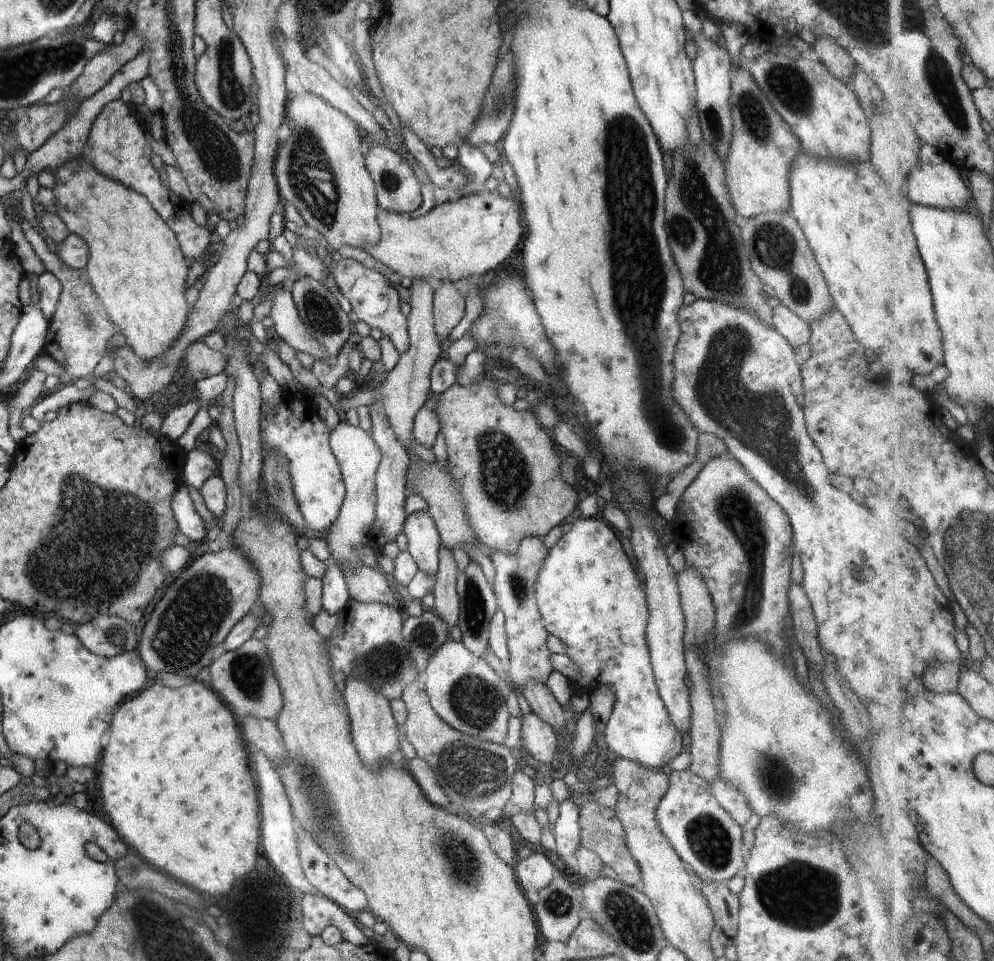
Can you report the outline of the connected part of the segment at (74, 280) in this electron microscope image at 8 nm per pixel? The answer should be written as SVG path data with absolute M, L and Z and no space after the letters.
M27 220L19 225L30 248L44 263L46 271L57 276L61 282L61 295L56 312L49 322L46 344L43 349L48 356L65 368L65 379L68 381L74 382L79 378L92 379L94 368L105 355L108 340L117 332L116 325L108 318L100 298L92 290L87 273L66 266L51 244L44 241Z

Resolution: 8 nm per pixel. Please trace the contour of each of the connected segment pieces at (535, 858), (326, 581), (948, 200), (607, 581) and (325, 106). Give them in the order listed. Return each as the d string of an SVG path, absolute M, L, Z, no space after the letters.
M534 853L520 860L515 870L519 885L525 894L541 891L555 878L566 875L556 869L550 859L542 853Z
M334 559L327 560L326 574L321 578L323 582L323 593L321 605L331 615L342 612L347 605L349 590L343 570Z
M931 153L924 155L921 167L913 172L908 196L914 203L922 206L955 211L976 211L978 206L975 194L968 182L960 176L959 171L959 164L941 161Z
M576 515L571 531L549 550L535 584L535 597L544 628L566 644L565 655L573 662L576 674L570 684L573 694L593 692L602 684L610 684L616 696L614 707L602 736L610 751L646 768L664 768L682 753L682 735L676 730L666 705L660 698L651 658L645 641L649 610L642 577L632 564L610 524L600 516L585 518Z
M308 92L295 95L287 104L284 123L290 129L294 128L294 133L286 143L280 143L275 158L274 174L282 202L294 204L306 224L318 230L321 238L332 244L335 253L342 246L363 248L375 245L381 237L377 221L379 204L375 184L365 163L365 142L359 134L358 124L331 107L323 98Z

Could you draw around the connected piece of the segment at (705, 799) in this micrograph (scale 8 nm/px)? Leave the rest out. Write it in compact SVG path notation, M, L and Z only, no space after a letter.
M688 769L673 770L668 790L658 803L656 816L662 832L689 872L702 881L722 883L734 878L748 864L742 832L756 824L756 812L749 806L748 797L743 792L739 791L734 800L730 792L712 792L708 783L708 780L695 776Z

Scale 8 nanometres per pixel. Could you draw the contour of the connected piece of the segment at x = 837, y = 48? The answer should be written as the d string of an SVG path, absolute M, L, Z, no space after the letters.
M818 37L816 38L815 45L813 45L812 56L815 57L822 65L828 69L828 72L847 83L853 79L857 64L839 44L831 37Z

